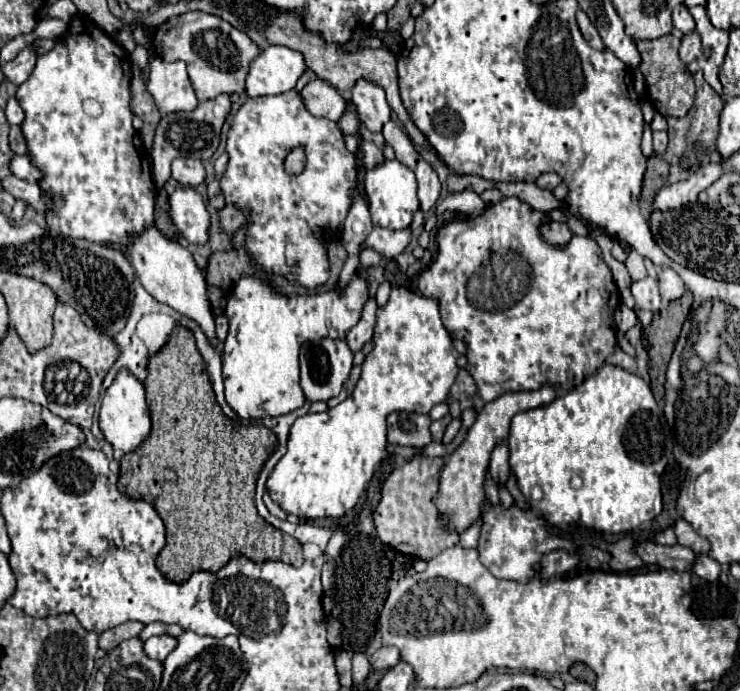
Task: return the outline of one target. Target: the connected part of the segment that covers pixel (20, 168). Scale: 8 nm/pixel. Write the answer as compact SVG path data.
M28 155L24 157L12 157L10 161L10 171L20 177L20 179L26 179L26 181L40 181L40 177L44 177L44 173L40 173L40 169L36 169L36 165L32 165L32 159Z

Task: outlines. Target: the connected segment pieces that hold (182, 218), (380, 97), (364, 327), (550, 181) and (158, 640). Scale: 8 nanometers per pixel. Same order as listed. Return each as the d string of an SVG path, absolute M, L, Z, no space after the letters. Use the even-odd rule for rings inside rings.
M178 187L168 197L168 213L178 229L180 235L184 235L190 243L204 245L208 241L208 227L210 227L210 215L206 211L206 205L190 187Z
M360 79L352 89L352 103L360 115L360 121L372 131L382 131L382 125L390 119L390 105L386 103L384 89L376 83Z
M368 299L364 309L362 309L362 315L360 315L360 321L346 333L346 343L352 351L360 351L364 343L370 341L372 337L372 331L374 331L374 325L376 325L376 301L374 299Z
M544 173L544 175L540 175L540 177L536 179L536 185L542 187L542 189L552 191L556 185L560 185L560 177L558 177L556 173Z
M170 635L150 637L150 639L144 643L146 655L148 655L150 659L158 659L158 661L164 661L174 647L176 647L176 637L170 637Z

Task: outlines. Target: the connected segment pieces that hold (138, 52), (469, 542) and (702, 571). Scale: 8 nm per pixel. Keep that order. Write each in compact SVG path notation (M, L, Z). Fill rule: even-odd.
M136 45L136 49L132 51L132 63L136 65L136 67L140 67L140 69L144 69L146 65L148 65L148 51L142 47L142 45Z
M482 518L475 521L462 535L460 535L460 545L464 545L464 549L476 548L482 526Z
M700 553L696 565L692 567L692 571L694 571L698 577L706 579L706 581L716 581L718 575L720 575L720 563L718 563L716 559Z

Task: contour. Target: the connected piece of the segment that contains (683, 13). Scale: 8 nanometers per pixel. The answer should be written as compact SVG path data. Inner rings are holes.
M676 5L674 7L674 11L672 11L672 23L684 35L688 35L688 33L694 31L694 17L690 15L688 7L684 7L684 5Z

